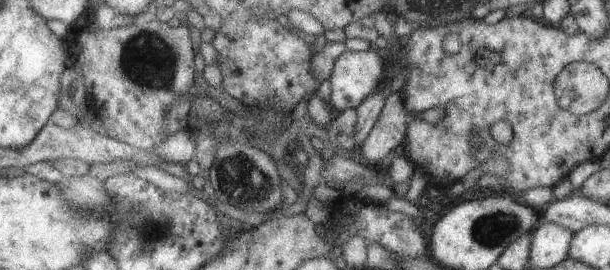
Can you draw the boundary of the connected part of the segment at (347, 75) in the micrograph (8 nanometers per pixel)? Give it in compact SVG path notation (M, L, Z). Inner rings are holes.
M377 47L367 51L346 51L336 61L334 74L330 78L332 84L331 102L340 111L357 109L368 97L374 93L384 76L384 58L380 56Z

